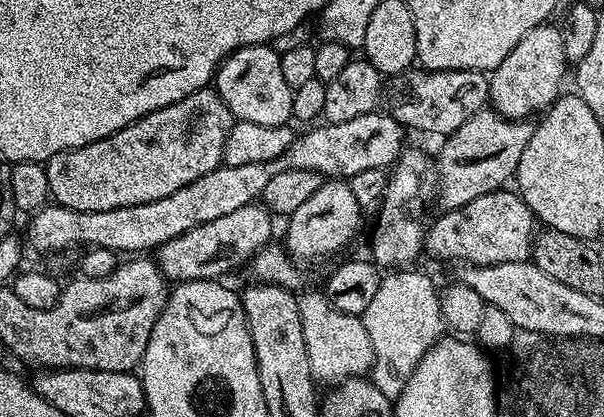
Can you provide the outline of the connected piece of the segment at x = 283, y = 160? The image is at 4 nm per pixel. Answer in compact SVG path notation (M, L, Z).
M385 112L356 116L356 120L318 125L310 128L315 130L307 134L299 133L293 144L276 160L264 160L260 164L223 164L208 172L208 176L200 176L200 180L184 184L184 188L172 192L172 196L164 196L164 200L152 200L148 204L136 204L128 208L112 208L108 212L79 212L67 206L47 204L27 221L31 222L27 224L24 233L25 245L42 254L54 254L69 246L99 246L122 256L154 252L168 240L200 224L208 224L208 220L216 220L236 208L258 202L264 187L279 172L308 168L326 180L349 180L356 176L356 172L364 172L368 168L393 167L404 149L403 126Z

